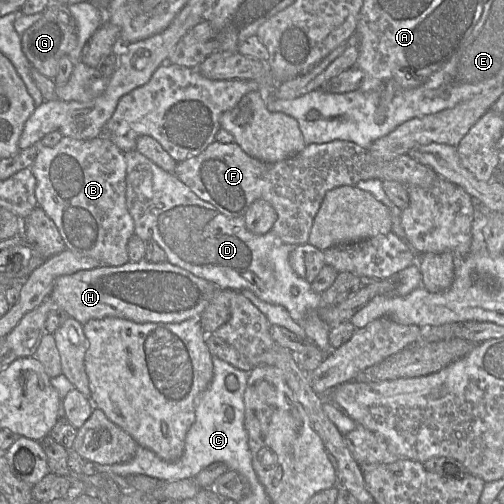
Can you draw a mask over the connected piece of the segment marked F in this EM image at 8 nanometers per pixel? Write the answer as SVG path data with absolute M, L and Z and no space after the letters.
M334 140L324 144L309 144L298 154L276 163L265 163L248 155L236 142L213 141L197 156L177 162L174 174L200 199L212 204L228 217L244 216L249 206L258 199L267 201L277 214L272 231L287 244L296 246L309 243L313 220L321 206L325 194L340 186L356 186L363 180L390 180L406 186L430 187L439 177L431 168L408 156L401 155L393 160L375 159L367 149L345 140Z

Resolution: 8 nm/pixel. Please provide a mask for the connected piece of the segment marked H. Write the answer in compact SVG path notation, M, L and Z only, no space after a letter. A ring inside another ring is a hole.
M143 258L121 266L99 266L62 275L55 280L49 298L81 325L89 320L108 317L136 323L180 323L199 318L217 289L220 288L214 283L196 277L167 260L153 263Z

